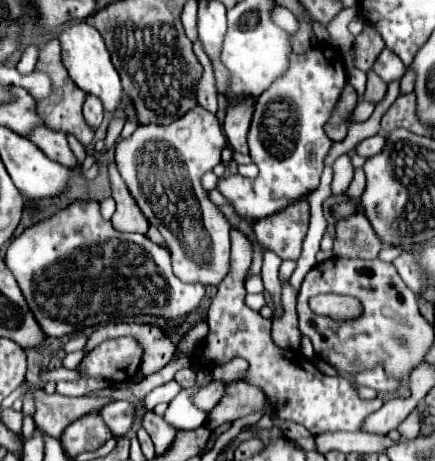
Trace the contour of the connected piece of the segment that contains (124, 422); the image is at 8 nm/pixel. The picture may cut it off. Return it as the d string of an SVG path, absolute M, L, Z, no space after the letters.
M114 401L114 403L106 405L100 411L100 415L104 417L112 435L122 437L134 423L134 405L130 401Z

